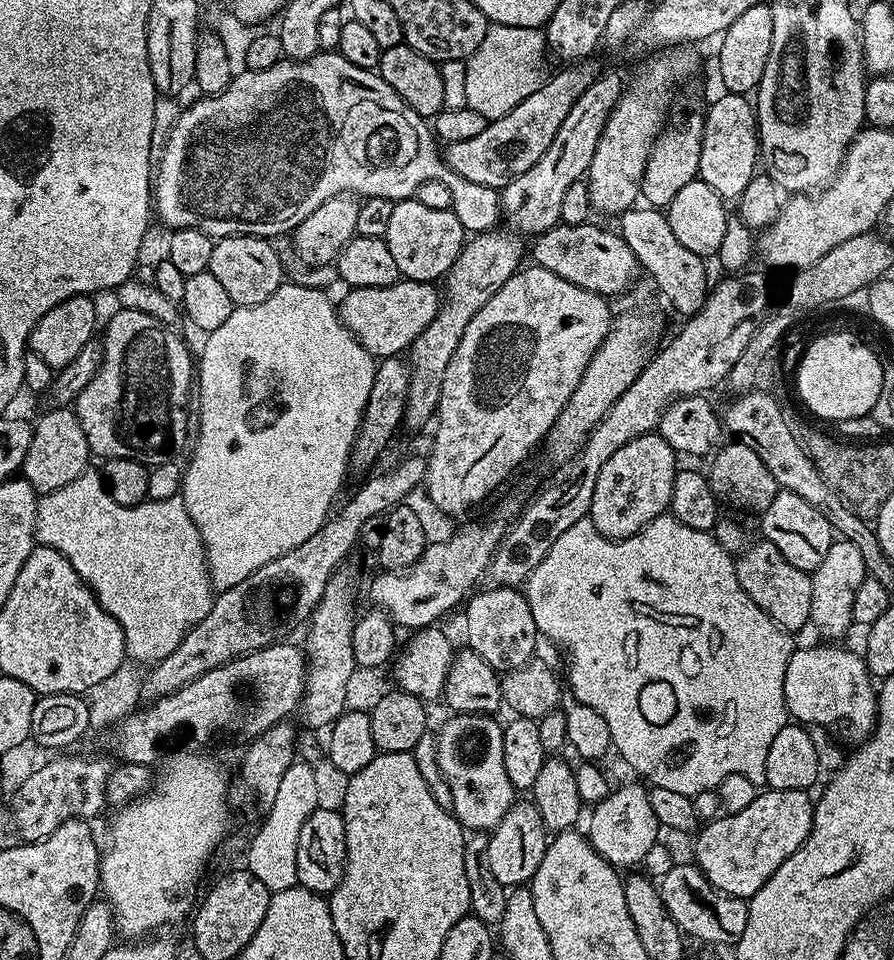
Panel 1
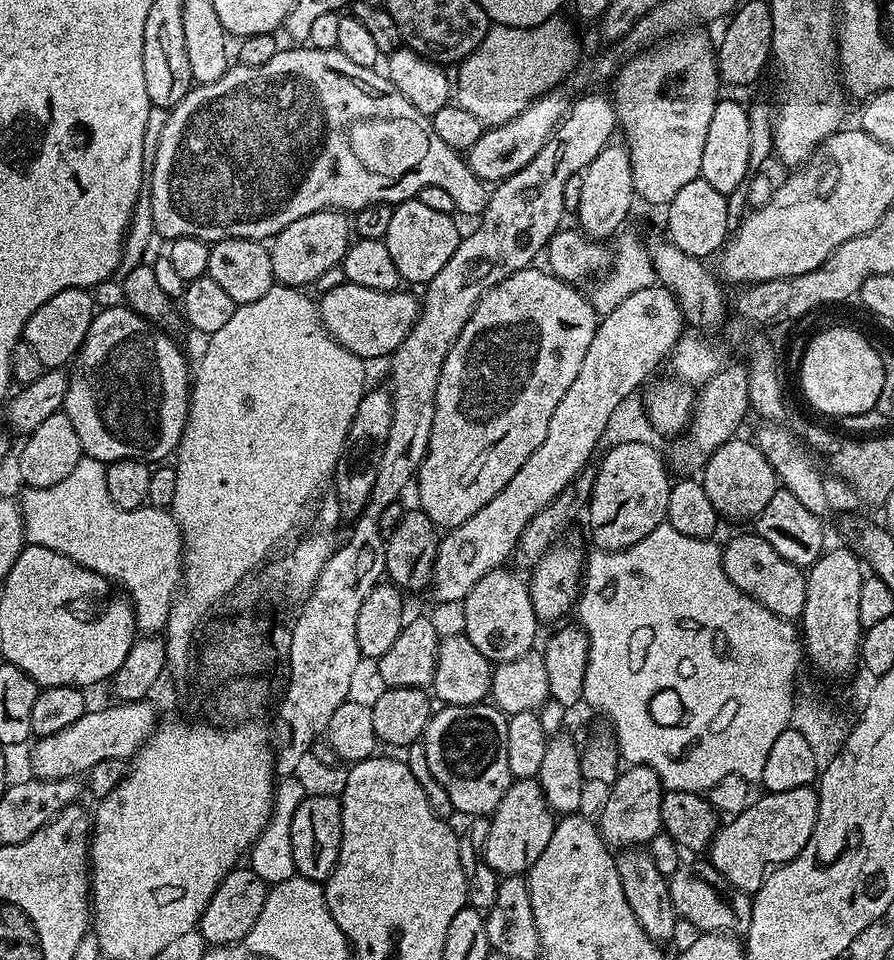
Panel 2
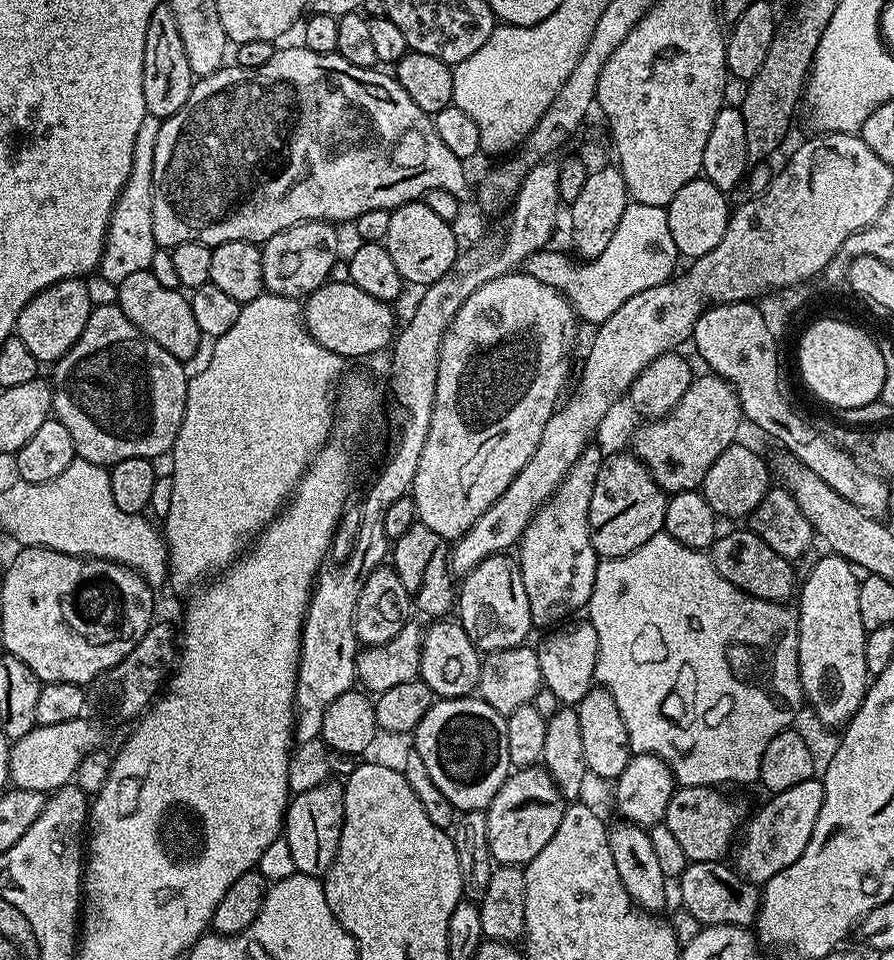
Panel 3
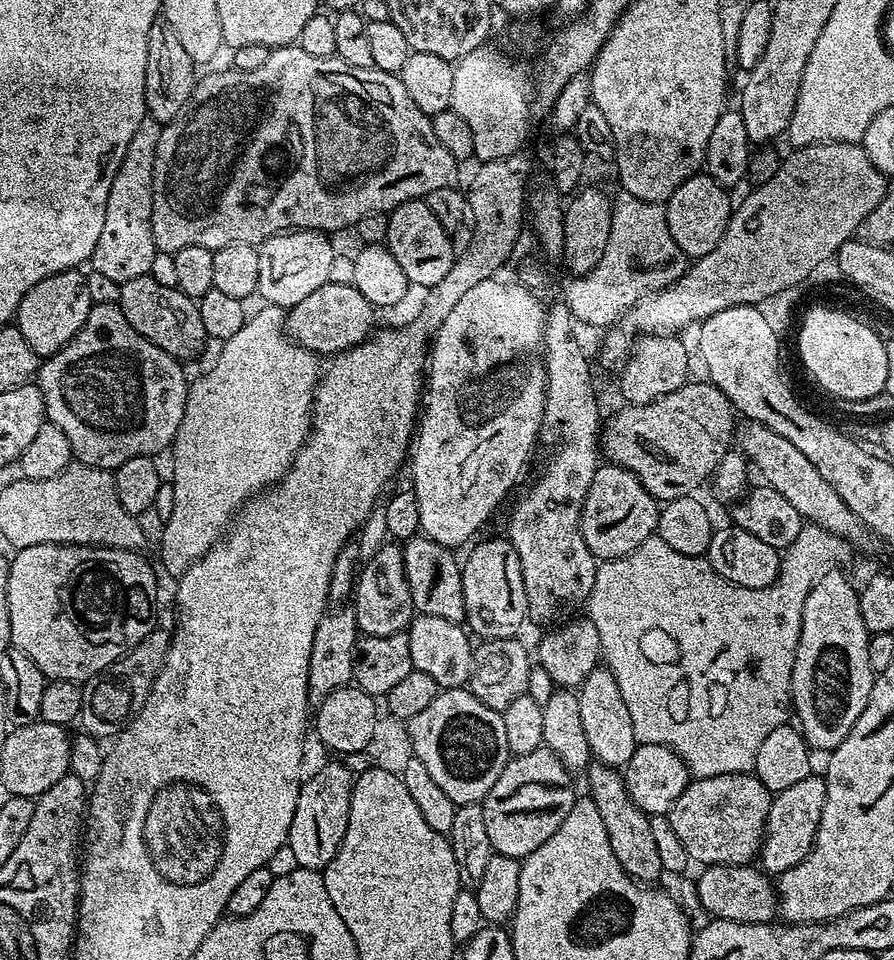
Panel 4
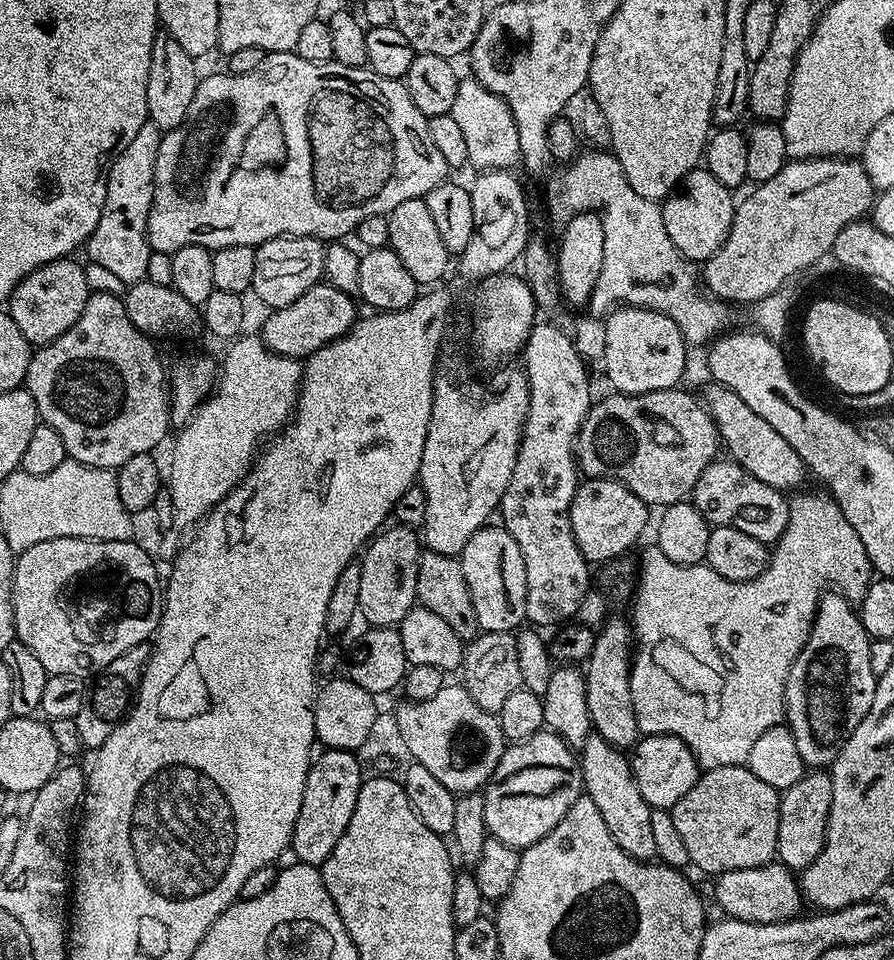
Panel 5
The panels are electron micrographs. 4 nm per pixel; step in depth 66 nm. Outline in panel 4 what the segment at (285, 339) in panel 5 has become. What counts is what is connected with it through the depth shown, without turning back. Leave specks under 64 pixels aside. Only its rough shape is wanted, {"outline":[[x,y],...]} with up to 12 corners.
{"outline":[[326,283],[287,309],[284,332],[331,358],[374,331],[353,284]]}

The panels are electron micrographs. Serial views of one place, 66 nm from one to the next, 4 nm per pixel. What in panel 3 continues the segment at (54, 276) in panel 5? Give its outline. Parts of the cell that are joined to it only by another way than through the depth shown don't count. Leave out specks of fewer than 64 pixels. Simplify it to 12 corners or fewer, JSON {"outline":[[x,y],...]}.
{"outline":[[60,280],[18,314],[16,337],[47,366],[78,342],[94,307]]}

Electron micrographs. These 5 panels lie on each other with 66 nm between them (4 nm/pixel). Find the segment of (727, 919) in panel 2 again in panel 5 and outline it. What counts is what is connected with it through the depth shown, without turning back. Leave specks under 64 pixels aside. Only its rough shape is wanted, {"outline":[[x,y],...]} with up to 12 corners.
{"outline":[[779,862],[722,872],[725,917],[777,924],[801,915],[797,873]]}

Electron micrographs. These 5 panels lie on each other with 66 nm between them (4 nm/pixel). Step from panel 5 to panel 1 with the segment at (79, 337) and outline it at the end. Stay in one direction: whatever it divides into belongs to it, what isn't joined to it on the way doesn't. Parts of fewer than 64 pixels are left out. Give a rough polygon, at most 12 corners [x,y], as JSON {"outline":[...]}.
{"outline":[[136,308],[74,401],[93,457],[162,464],[188,438],[194,356]]}

